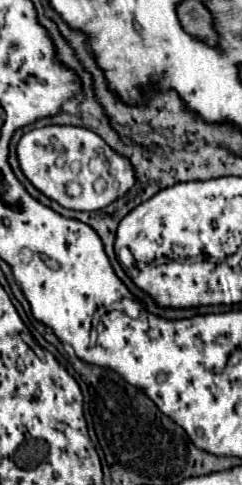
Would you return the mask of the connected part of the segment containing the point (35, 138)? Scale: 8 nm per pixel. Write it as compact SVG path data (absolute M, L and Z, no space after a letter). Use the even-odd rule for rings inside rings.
M49 125L25 133L17 145L17 155L27 179L49 199L55 199L67 209L99 211L123 197L137 181L131 161L113 151L97 133L83 127ZM75 181L81 185L81 195L71 197L65 185Z

